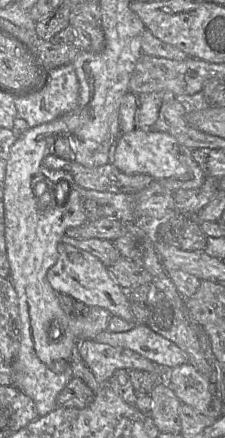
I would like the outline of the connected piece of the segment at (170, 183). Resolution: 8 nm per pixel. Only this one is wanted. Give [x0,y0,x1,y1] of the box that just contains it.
[112,129,206,192]

